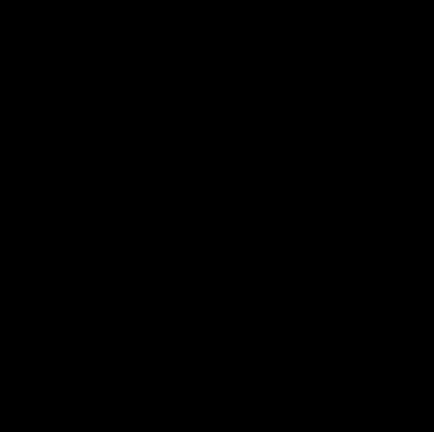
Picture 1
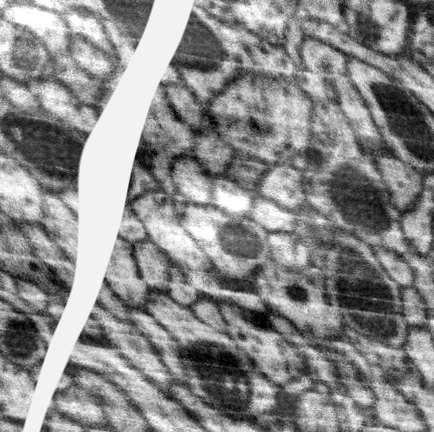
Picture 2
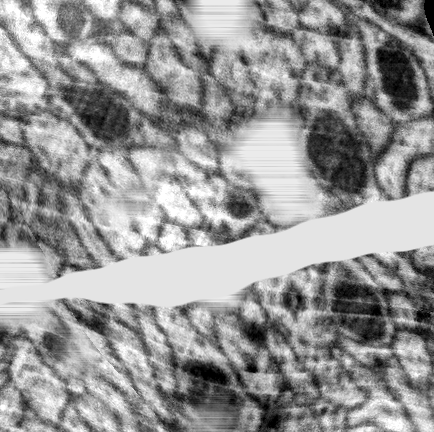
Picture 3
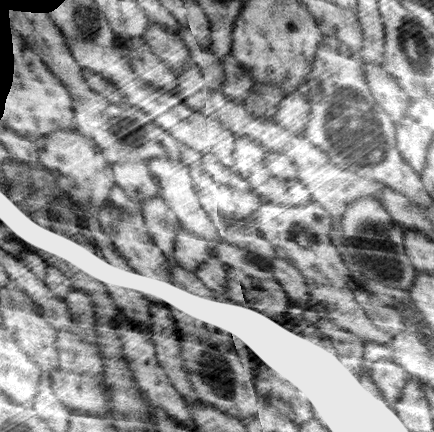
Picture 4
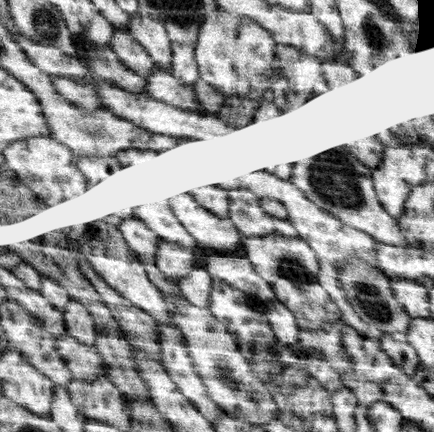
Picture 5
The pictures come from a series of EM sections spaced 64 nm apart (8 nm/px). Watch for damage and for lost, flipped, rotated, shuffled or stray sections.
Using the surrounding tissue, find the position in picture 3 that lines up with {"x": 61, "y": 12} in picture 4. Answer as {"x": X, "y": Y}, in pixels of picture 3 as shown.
{"x": 45, "y": 10}

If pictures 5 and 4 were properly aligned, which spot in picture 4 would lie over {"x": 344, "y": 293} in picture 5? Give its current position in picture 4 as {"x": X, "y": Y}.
{"x": 354, "y": 251}

